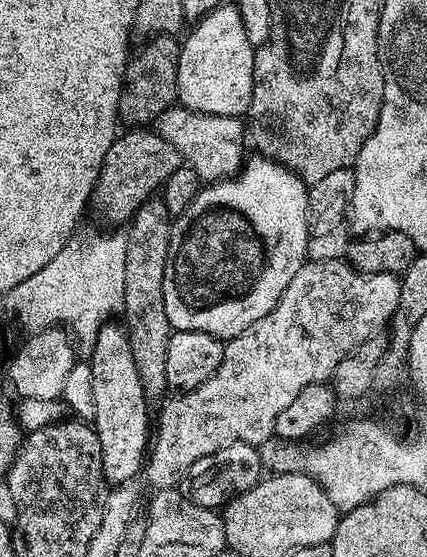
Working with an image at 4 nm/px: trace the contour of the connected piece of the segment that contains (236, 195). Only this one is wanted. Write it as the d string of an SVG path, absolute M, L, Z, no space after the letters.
M261 156L247 157L243 167L232 178L224 178L220 182L212 182L203 185L198 194L188 204L188 208L183 214L177 215L173 219L170 228L170 243L168 244L167 266L164 268L164 307L174 330L191 330L192 332L208 332L214 338L229 340L240 336L244 328L256 324L260 316L268 316L272 308L281 300L283 292L292 284L292 276L300 272L300 268L308 261L306 249L308 248L308 193L307 183L302 182L288 168L281 166L273 158Z

